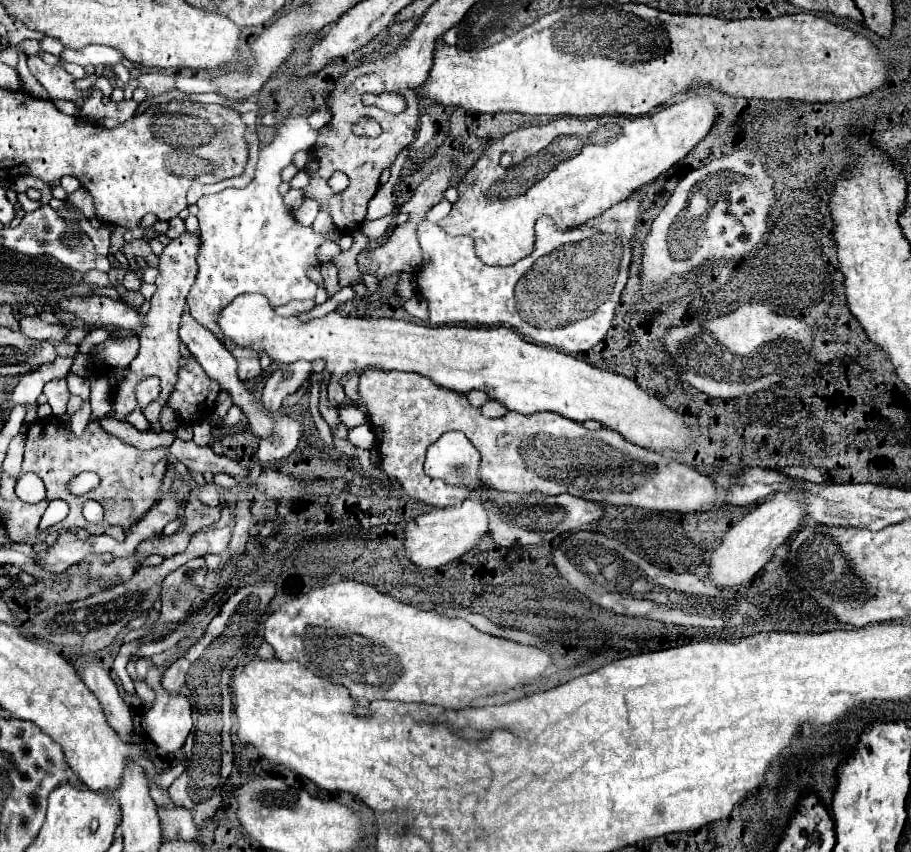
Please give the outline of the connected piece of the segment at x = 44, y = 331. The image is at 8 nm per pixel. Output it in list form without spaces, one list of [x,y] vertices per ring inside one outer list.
[[[23,316],[21,318],[21,334],[25,334],[27,338],[33,340],[65,340],[69,334],[69,326],[55,322],[49,324],[45,320],[41,320],[39,316]]]

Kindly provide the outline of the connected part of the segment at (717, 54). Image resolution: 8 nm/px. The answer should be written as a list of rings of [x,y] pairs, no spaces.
[[[599,4],[591,8],[561,8],[557,12],[551,12],[531,26],[523,28],[511,38],[505,38],[503,42],[483,48],[483,50],[459,50],[455,46],[445,46],[443,42],[437,42],[435,48],[435,62],[431,68],[431,74],[423,88],[419,90],[421,96],[429,96],[445,106],[461,106],[467,112],[521,112],[521,114],[547,114],[547,116],[603,116],[603,114],[627,114],[627,116],[643,116],[651,112],[653,108],[665,104],[675,94],[685,94],[691,88],[711,88],[719,90],[733,98],[759,98],[759,100],[803,100],[803,102],[845,102],[857,96],[863,96],[875,88],[879,88],[887,78],[887,62],[879,58],[879,50],[875,50],[867,38],[861,34],[853,34],[851,30],[829,22],[827,18],[815,16],[815,14],[793,14],[793,16],[779,16],[769,20],[725,20],[715,16],[697,16],[697,14],[669,14],[655,10],[645,4]]]

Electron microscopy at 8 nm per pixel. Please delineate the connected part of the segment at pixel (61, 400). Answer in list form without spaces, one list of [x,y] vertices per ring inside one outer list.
[[[51,380],[45,384],[43,394],[49,400],[49,406],[53,408],[53,416],[61,417],[65,414],[67,400],[69,400],[69,390],[67,390],[67,380]]]

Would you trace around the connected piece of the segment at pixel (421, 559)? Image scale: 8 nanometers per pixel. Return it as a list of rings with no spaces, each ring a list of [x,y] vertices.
[[[467,498],[461,506],[451,508],[433,508],[427,514],[411,518],[403,528],[403,546],[407,560],[421,568],[439,568],[447,562],[461,558],[469,552],[475,542],[487,534],[487,500]]]

